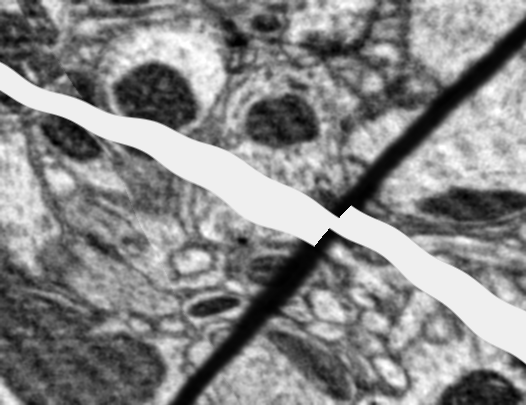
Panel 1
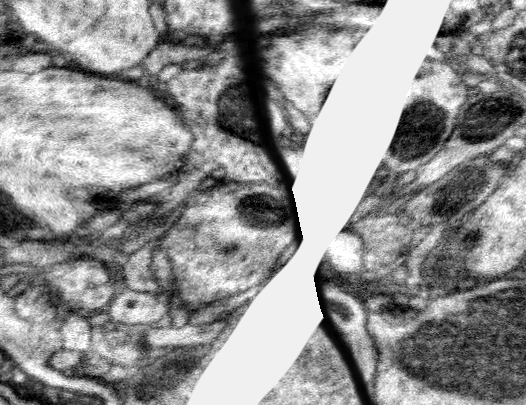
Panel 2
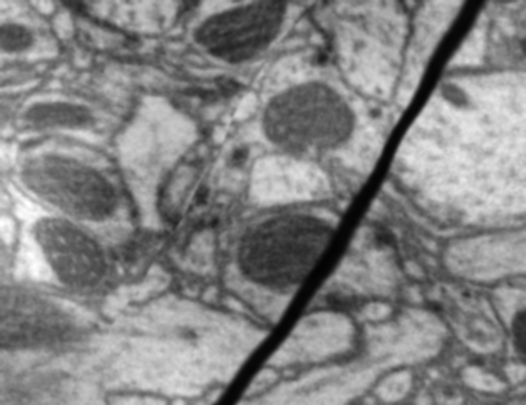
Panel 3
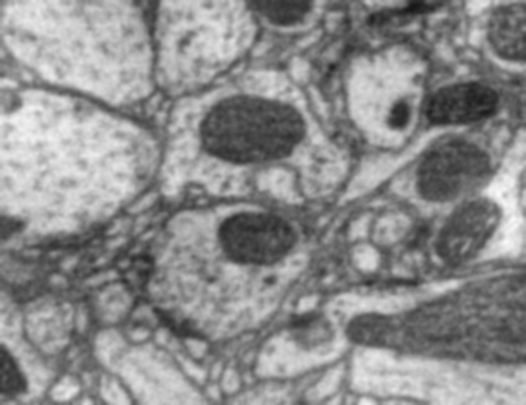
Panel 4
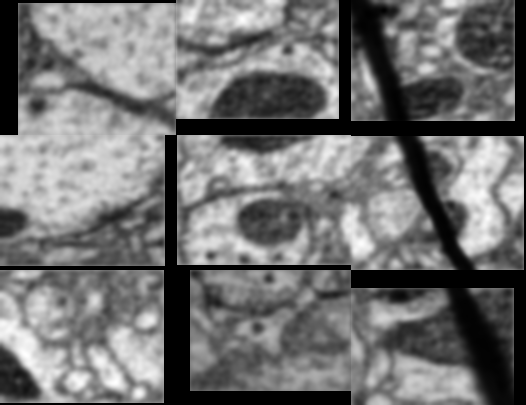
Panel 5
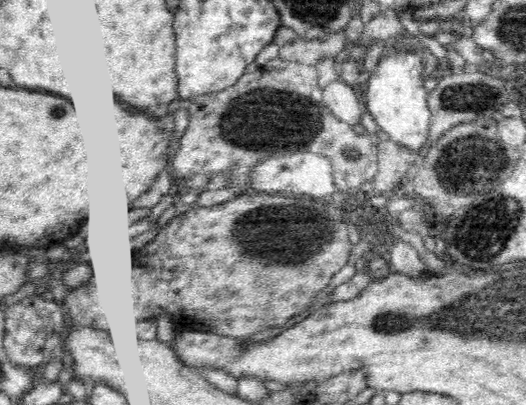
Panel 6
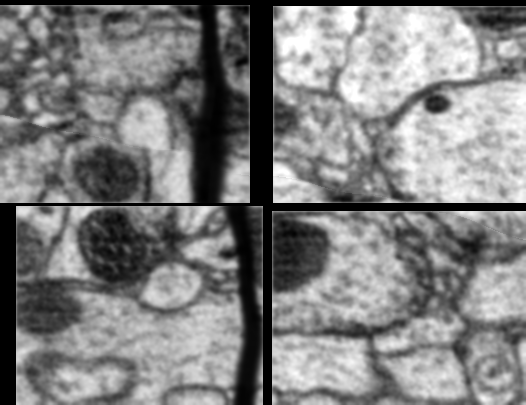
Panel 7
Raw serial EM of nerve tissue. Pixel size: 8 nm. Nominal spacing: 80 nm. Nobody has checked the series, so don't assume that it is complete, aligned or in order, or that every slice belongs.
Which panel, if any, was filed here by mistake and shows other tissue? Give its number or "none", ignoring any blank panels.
none

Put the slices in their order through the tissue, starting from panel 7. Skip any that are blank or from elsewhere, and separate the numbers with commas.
7, 3, 6, 4, 5, 2, 1

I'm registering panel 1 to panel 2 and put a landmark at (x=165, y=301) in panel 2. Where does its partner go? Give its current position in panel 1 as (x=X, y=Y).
(x=309, y=299)

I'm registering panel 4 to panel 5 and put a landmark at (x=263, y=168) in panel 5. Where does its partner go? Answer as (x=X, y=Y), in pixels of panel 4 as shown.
(x=244, y=183)

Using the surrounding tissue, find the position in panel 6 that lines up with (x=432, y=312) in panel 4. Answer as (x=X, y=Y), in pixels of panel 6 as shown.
(x=459, y=306)

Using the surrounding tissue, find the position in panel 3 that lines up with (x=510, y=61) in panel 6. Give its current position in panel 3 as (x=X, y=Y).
(x=20, y=76)

